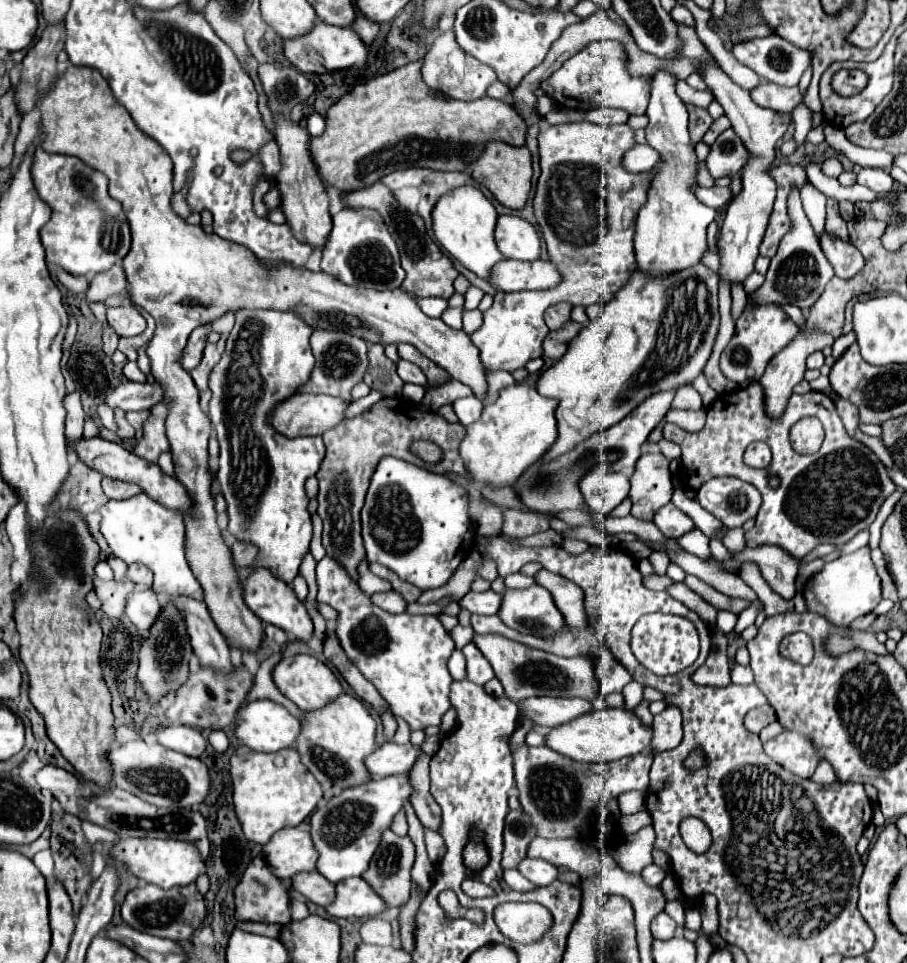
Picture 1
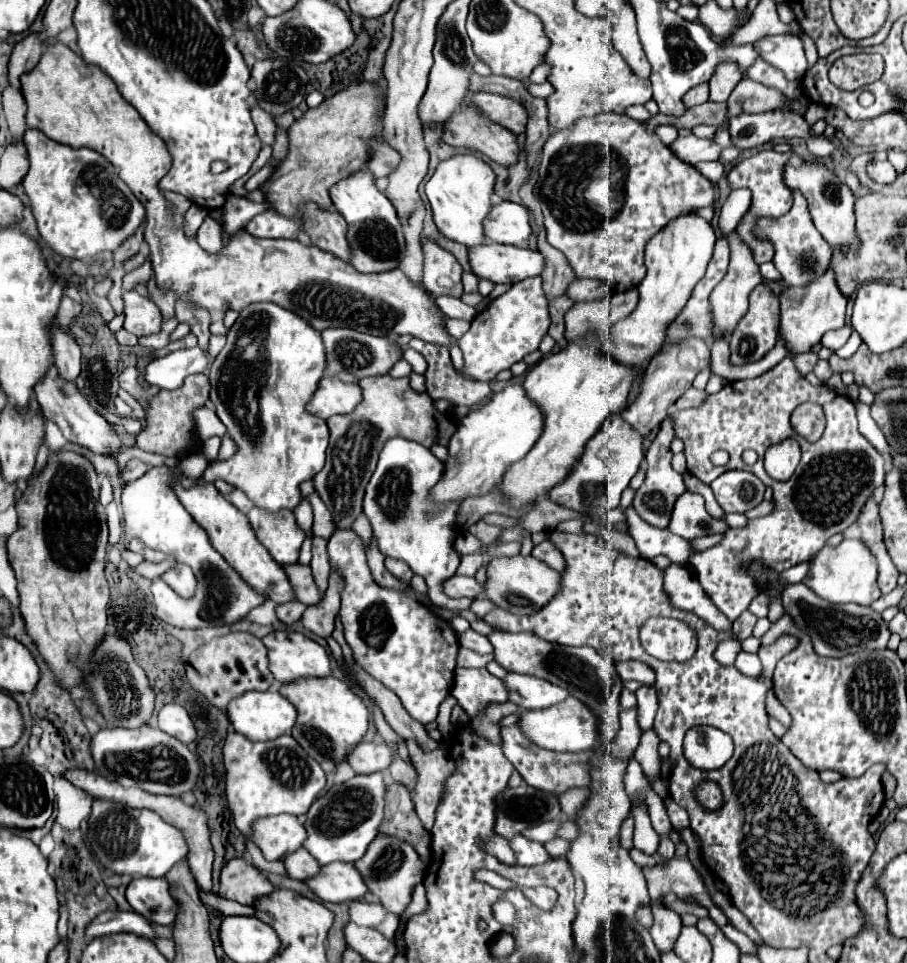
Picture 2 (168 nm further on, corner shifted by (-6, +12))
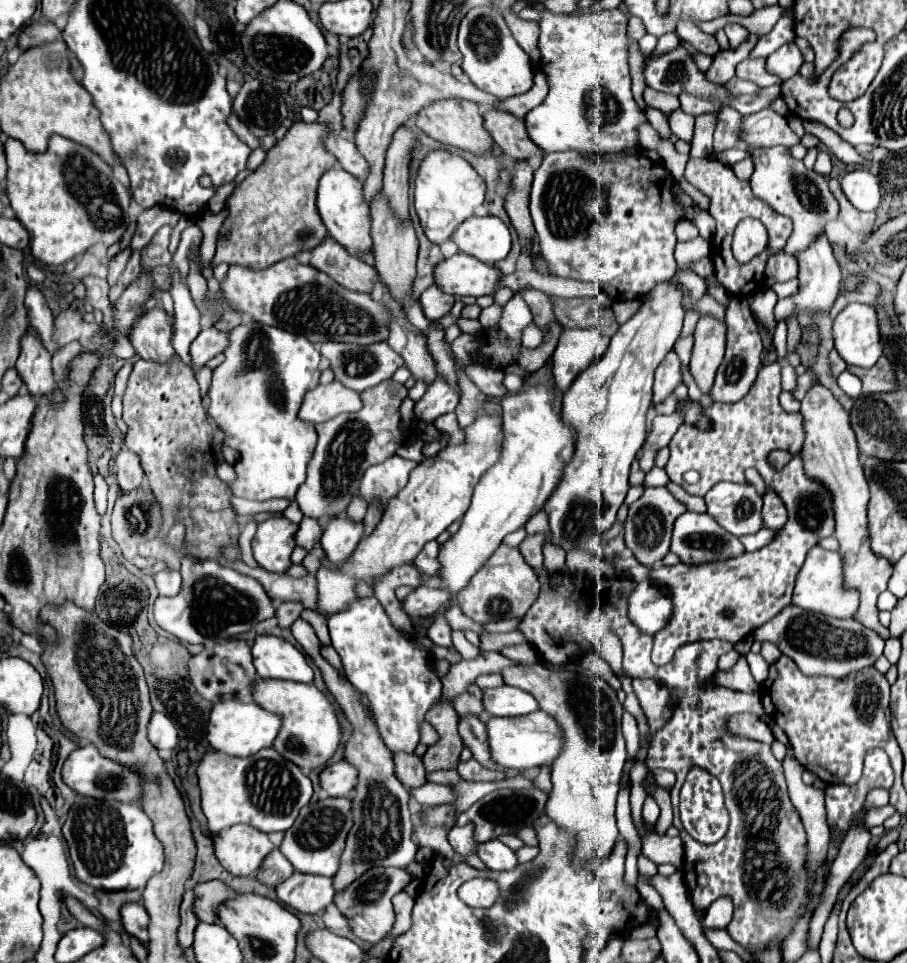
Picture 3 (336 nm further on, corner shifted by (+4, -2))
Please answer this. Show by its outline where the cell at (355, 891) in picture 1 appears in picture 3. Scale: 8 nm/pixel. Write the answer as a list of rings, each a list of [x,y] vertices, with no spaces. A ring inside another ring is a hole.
[[[294,871],[292,877],[276,887],[276,893],[284,905],[300,913],[320,913],[332,903],[334,889],[330,877]]]

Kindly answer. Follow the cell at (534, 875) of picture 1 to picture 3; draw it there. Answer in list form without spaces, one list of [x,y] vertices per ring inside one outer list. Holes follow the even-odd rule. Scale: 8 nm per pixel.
[[[492,839],[492,843],[478,843],[478,857],[492,871],[510,871],[518,865],[514,851],[498,839]]]

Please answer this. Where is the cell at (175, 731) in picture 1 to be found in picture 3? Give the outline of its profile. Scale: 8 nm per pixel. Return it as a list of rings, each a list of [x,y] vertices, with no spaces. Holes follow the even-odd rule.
[[[152,713],[148,723],[148,739],[156,749],[174,749],[178,745],[176,727],[164,713]]]

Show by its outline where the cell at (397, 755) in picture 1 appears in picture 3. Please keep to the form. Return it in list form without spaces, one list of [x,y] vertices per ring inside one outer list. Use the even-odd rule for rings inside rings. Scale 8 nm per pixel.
[[[338,761],[324,767],[318,775],[318,781],[330,797],[348,797],[356,785],[356,769],[346,761]]]

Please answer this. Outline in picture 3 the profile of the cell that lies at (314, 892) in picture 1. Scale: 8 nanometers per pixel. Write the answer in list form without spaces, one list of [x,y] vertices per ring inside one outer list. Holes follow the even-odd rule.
[[[276,849],[272,853],[268,853],[268,859],[264,859],[264,863],[260,865],[258,871],[258,879],[264,885],[272,885],[276,887],[278,883],[282,883],[284,879],[288,879],[292,875],[294,867],[288,863],[288,859]]]

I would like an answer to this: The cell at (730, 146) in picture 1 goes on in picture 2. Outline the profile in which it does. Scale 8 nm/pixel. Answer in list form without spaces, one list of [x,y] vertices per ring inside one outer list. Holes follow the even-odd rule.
[[[766,111],[766,113],[742,113],[730,119],[730,137],[738,149],[752,149],[770,143],[772,139],[784,137],[806,137],[810,125],[804,117],[782,111]]]

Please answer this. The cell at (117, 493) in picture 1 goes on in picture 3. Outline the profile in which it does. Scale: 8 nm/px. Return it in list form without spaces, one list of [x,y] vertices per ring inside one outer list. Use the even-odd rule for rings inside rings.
[[[122,449],[116,455],[114,471],[116,471],[116,477],[120,481],[122,491],[132,491],[132,489],[140,487],[140,483],[144,481],[144,471],[142,471],[142,465],[140,465],[140,457],[130,449]]]

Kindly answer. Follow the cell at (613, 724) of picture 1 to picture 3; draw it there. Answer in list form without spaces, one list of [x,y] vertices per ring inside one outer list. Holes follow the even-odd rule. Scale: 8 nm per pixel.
[[[540,709],[520,717],[490,717],[486,721],[486,733],[488,733],[492,763],[512,771],[524,771],[532,767],[550,765],[558,757],[562,747],[562,731],[558,723]]]

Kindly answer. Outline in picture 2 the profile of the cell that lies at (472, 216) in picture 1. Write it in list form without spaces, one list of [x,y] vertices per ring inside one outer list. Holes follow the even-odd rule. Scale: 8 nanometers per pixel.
[[[456,155],[438,165],[432,179],[426,183],[426,195],[432,205],[434,223],[438,229],[452,241],[462,245],[478,247],[486,243],[486,233],[482,231],[482,221],[488,217],[492,209],[496,175],[482,159],[474,155]]]

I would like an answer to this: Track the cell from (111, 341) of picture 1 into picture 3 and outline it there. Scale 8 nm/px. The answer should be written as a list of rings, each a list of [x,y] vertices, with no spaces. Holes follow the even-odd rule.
[[[126,247],[126,249],[122,249],[116,257],[112,257],[110,259],[110,271],[108,271],[108,283],[110,285],[114,285],[116,283],[116,279],[118,279],[118,275],[124,271],[124,267],[126,267],[126,261],[128,261],[128,257],[130,257],[130,247]]]

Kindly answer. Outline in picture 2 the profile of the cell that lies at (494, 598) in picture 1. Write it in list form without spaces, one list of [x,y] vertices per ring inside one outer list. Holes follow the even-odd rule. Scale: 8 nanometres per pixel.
[[[454,575],[444,583],[444,591],[450,597],[468,597],[468,599],[476,599],[480,595],[484,595],[484,585],[480,585],[474,577],[460,577]]]

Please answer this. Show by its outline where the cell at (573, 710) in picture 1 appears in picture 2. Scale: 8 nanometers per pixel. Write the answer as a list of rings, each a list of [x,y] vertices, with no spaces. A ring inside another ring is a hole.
[[[508,673],[504,683],[510,689],[510,701],[526,711],[546,709],[548,705],[558,705],[570,695],[562,687],[552,685],[538,677],[530,677],[530,675]]]

